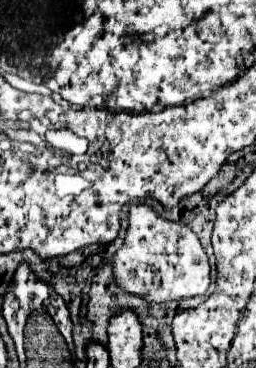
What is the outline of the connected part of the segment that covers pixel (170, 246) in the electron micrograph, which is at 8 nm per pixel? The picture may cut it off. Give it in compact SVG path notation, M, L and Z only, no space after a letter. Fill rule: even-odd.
M134 204L130 210L126 240L122 248L114 254L114 276L120 288L124 288L126 292L138 294L148 302L166 302L166 300L182 300L196 294L204 294L210 286L210 264L198 236L188 226L158 216L156 210L148 204Z

